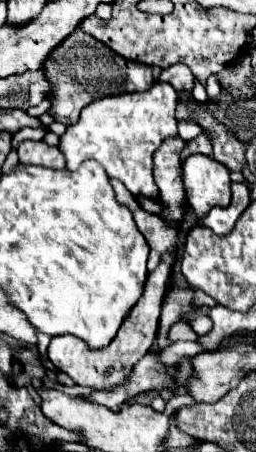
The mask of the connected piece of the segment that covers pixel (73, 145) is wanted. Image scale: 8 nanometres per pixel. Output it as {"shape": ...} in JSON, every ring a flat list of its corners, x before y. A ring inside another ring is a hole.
{"shape":[[156,81,144,93,124,93,92,101,80,113,78,123,70,125,60,141,60,151,66,157,66,169,74,171,86,157,96,159,108,177,120,179,136,197,158,197,158,187,152,177,152,155,170,135,178,135,176,121,178,91,170,83]]}

